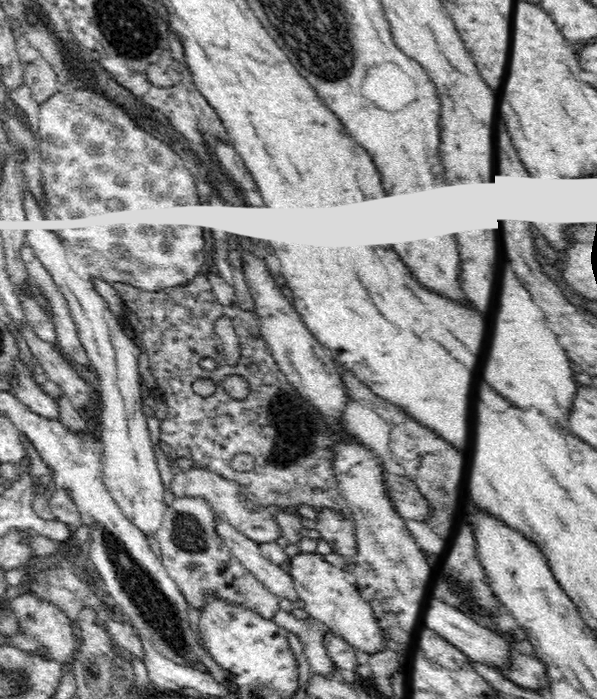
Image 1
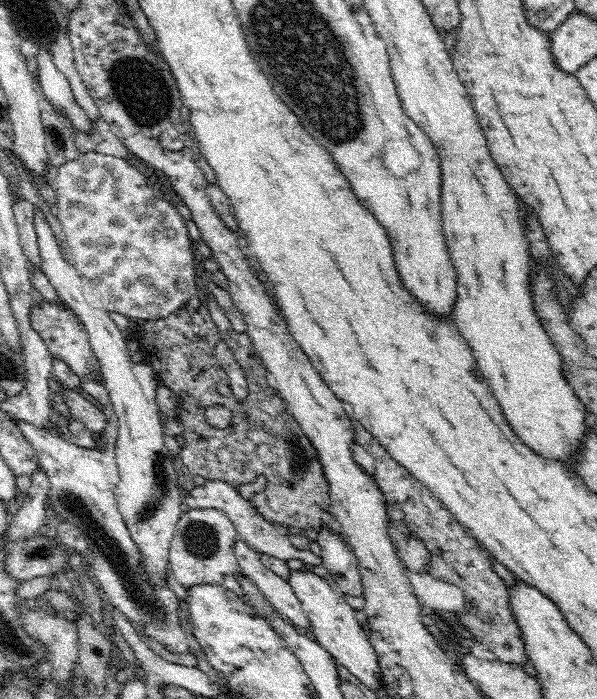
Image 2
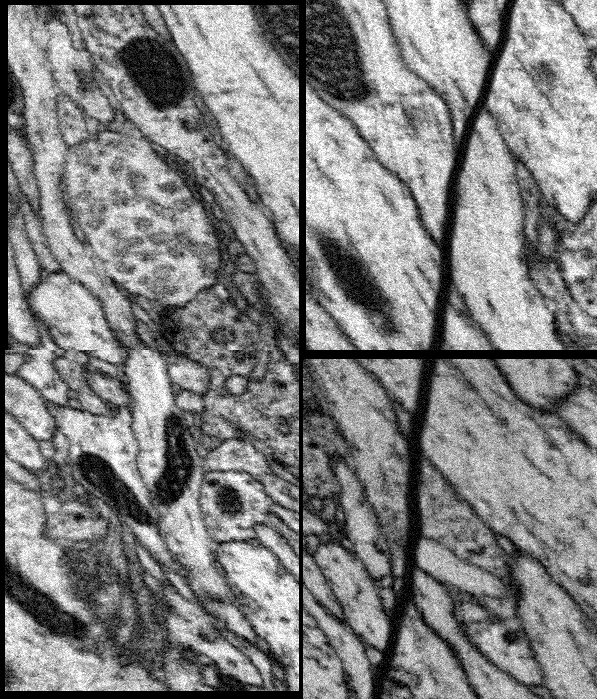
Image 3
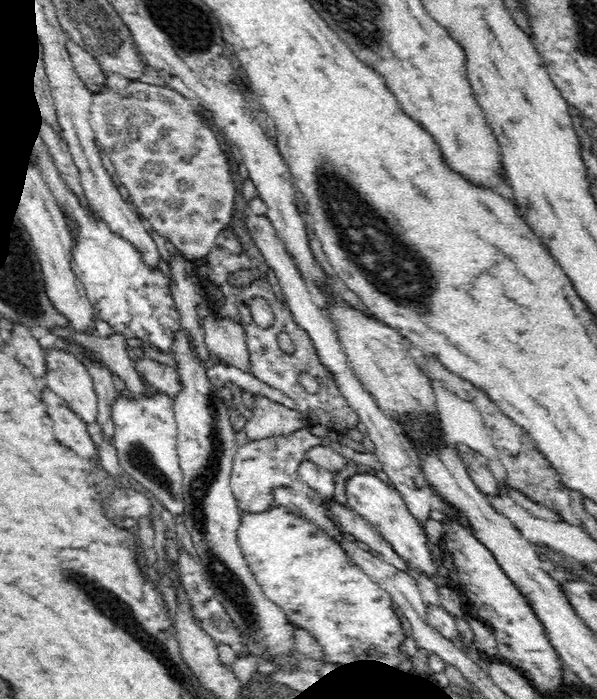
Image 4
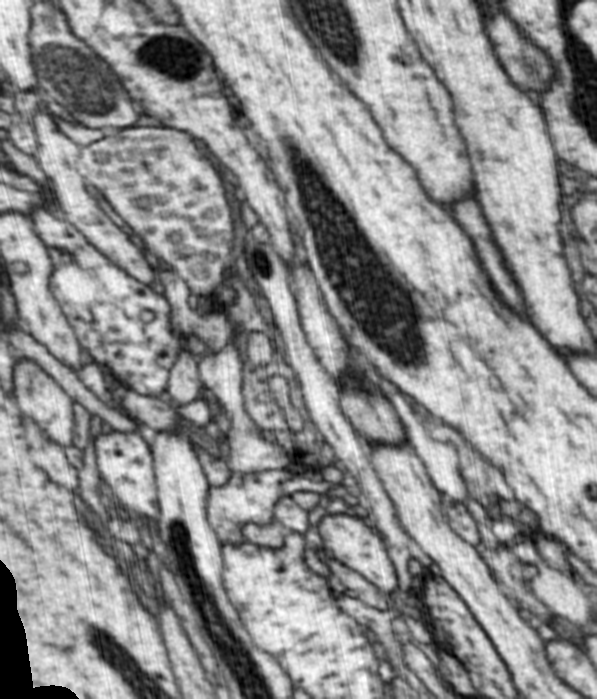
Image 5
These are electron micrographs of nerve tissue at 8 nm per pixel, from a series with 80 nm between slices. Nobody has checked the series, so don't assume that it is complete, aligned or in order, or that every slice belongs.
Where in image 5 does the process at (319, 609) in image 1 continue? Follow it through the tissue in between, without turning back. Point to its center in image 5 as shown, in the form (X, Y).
(355, 542)

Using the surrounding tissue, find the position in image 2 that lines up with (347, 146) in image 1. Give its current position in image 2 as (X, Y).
(345, 207)

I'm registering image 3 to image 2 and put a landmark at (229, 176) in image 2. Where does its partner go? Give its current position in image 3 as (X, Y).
(243, 153)

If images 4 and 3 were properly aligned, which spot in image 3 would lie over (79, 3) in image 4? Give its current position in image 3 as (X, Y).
(76, 62)

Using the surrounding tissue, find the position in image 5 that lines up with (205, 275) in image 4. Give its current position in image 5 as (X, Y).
(199, 304)

